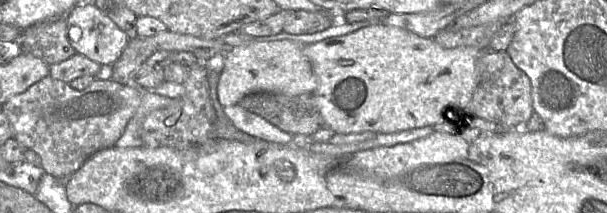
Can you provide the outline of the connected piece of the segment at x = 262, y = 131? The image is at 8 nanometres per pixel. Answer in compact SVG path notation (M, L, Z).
M240 105L224 107L224 112L237 129L257 139L279 144L290 143L293 139L294 135L282 131L263 117L245 110Z

